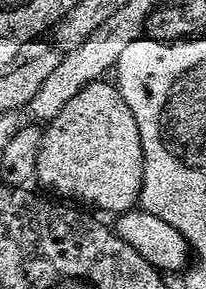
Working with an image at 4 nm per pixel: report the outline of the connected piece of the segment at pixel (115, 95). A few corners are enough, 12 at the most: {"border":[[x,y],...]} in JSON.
{"border":[[101,79],[45,125],[36,180],[99,213],[142,195],[140,130]]}

